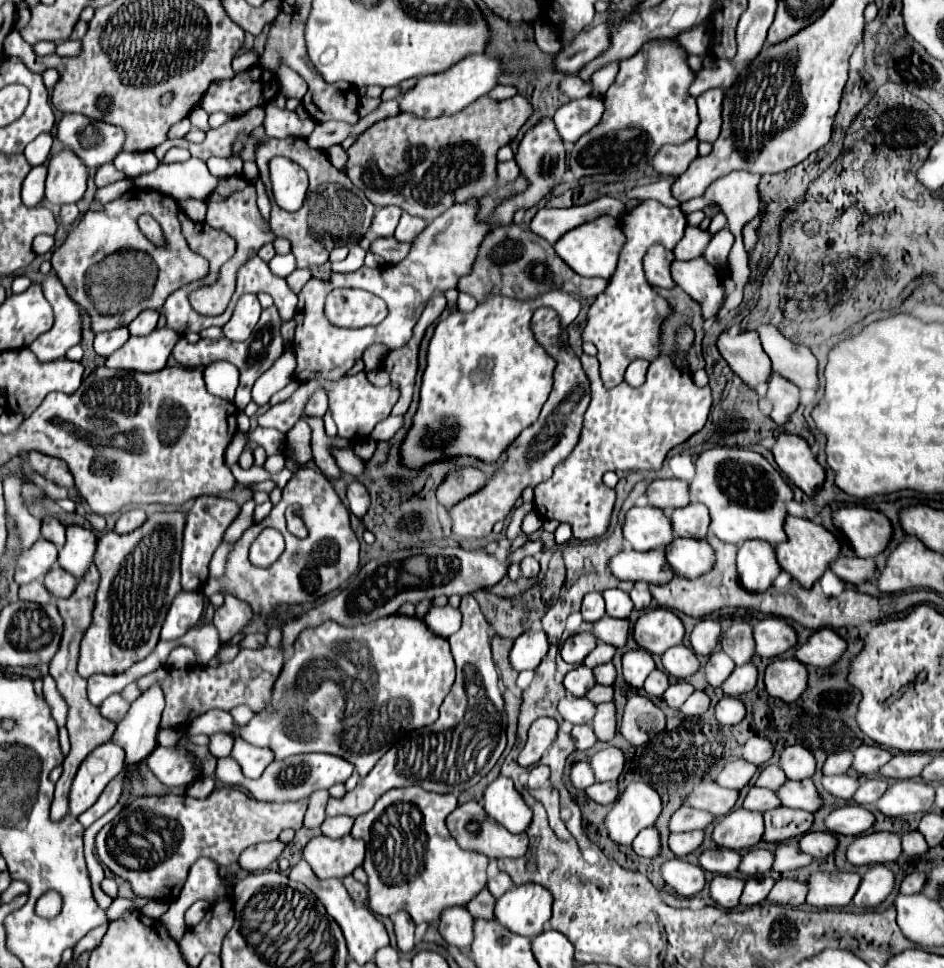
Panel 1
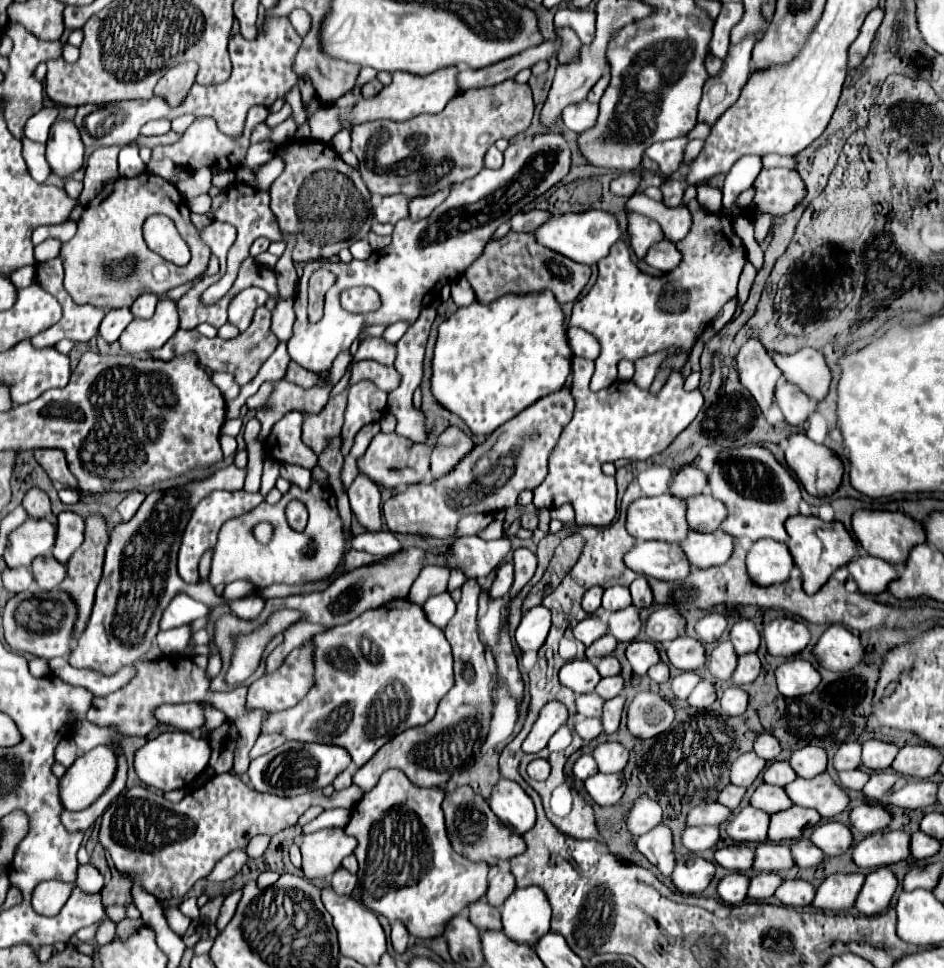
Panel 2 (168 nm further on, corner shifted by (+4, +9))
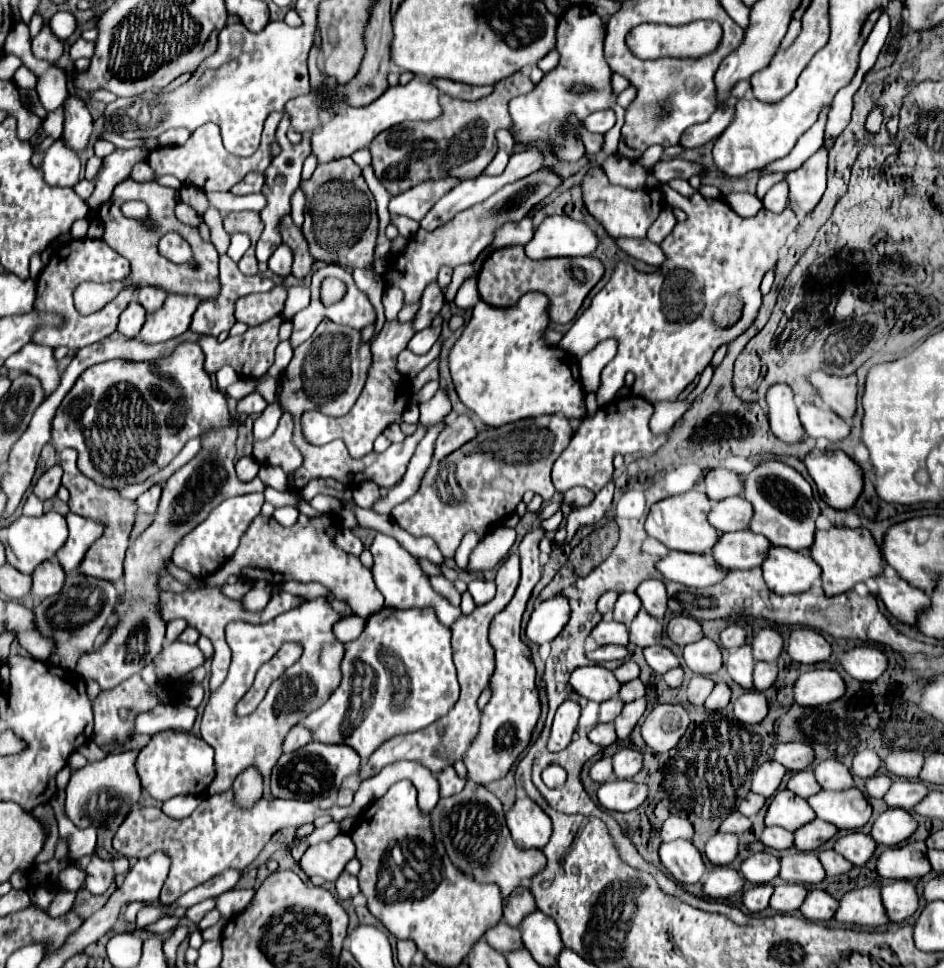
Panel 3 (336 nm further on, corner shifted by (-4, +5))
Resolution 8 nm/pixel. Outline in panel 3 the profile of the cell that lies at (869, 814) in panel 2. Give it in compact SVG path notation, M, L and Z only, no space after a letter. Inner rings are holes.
M887 809L871 829L871 837L887 847L903 845L917 831L915 817L905 809Z

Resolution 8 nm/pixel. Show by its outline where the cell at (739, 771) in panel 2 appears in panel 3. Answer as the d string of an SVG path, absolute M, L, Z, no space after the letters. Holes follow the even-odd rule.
M767 761L763 763L755 775L753 775L753 781L751 781L751 791L753 793L759 793L763 797L773 797L777 787L781 785L783 777L787 773L787 767L783 767L781 763L777 761Z

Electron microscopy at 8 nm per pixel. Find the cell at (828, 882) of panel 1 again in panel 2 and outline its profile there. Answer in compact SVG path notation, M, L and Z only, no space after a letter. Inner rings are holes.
M833 873L823 879L815 891L813 907L823 911L845 911L853 907L853 899L865 881L863 873Z

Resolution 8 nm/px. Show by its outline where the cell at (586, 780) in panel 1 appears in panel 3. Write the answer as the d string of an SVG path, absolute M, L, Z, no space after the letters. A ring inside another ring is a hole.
M603 757L603 759L599 759L599 761L591 767L589 775L591 775L591 779L597 781L597 783L605 783L605 781L609 781L611 775L613 775L613 763L611 763L611 757Z

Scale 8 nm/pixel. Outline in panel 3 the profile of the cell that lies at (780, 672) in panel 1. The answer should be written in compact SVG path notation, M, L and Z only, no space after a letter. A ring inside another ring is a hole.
M813 669L799 677L793 693L799 705L817 707L841 699L845 695L845 681L833 669Z

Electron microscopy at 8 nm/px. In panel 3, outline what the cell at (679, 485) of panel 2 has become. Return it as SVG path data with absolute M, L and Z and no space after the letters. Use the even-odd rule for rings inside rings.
M715 469L705 477L705 493L713 501L743 493L743 477L731 469Z

